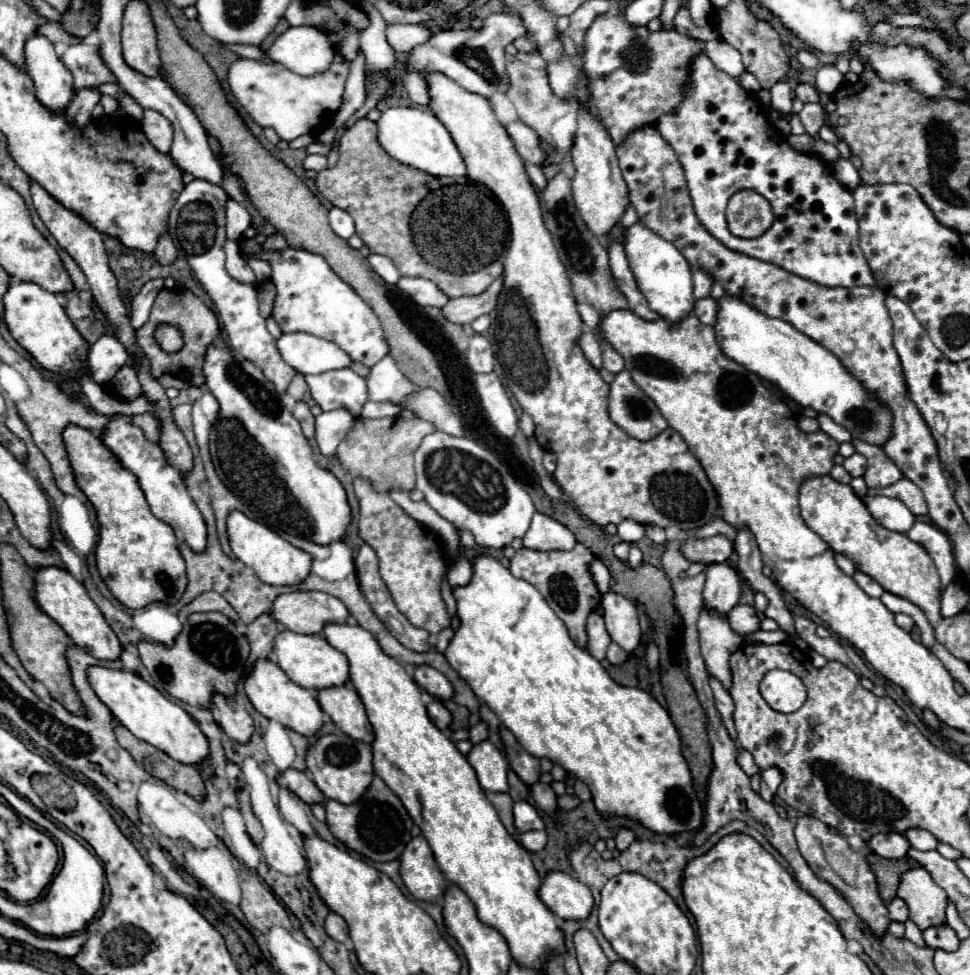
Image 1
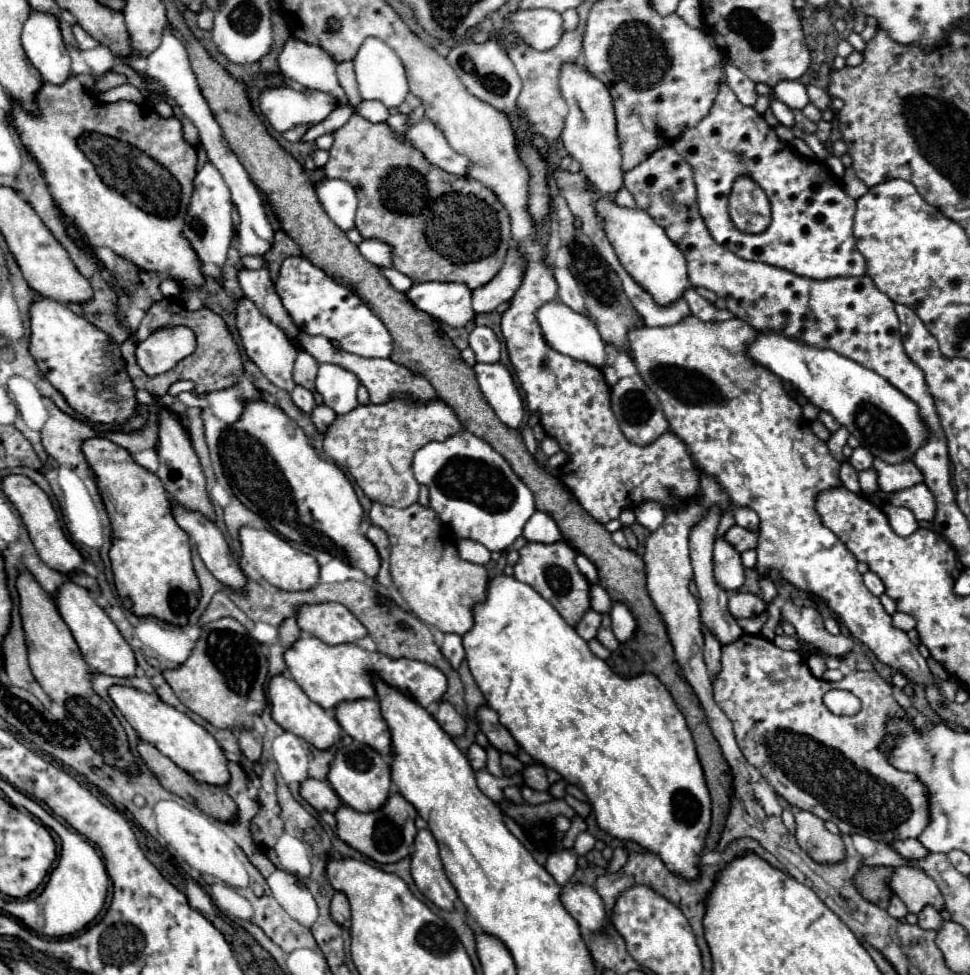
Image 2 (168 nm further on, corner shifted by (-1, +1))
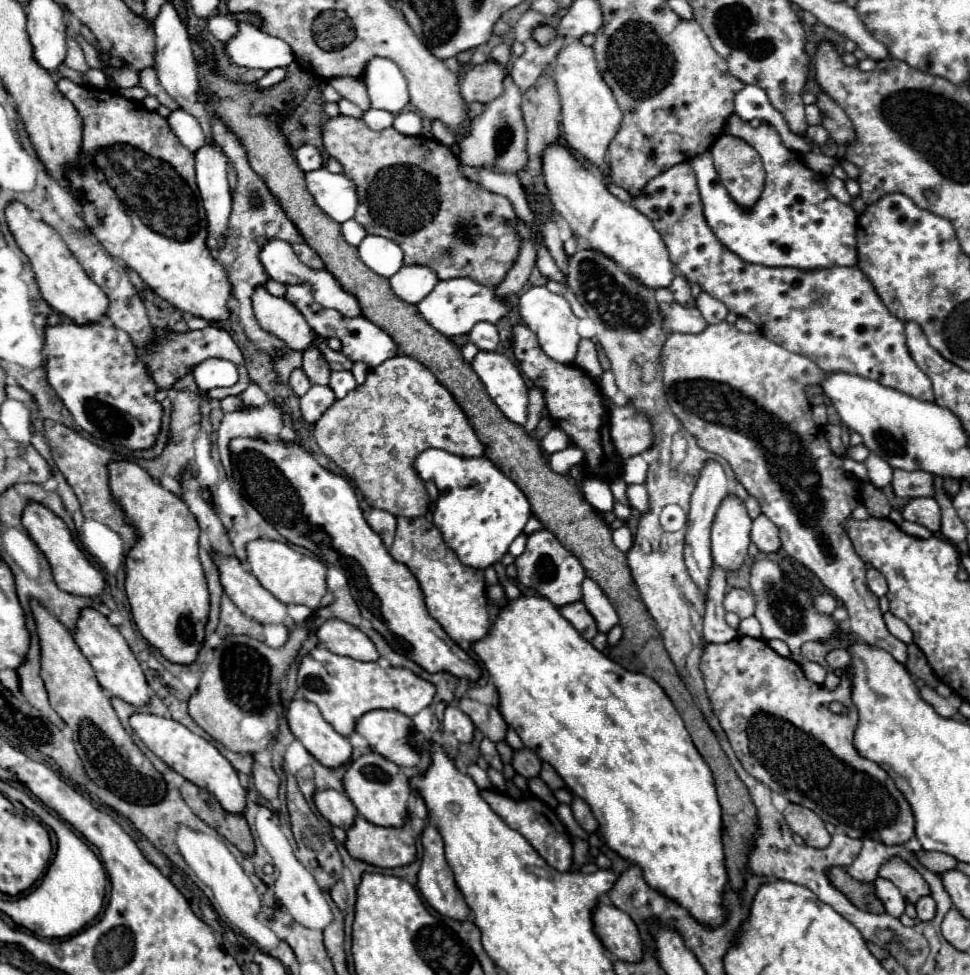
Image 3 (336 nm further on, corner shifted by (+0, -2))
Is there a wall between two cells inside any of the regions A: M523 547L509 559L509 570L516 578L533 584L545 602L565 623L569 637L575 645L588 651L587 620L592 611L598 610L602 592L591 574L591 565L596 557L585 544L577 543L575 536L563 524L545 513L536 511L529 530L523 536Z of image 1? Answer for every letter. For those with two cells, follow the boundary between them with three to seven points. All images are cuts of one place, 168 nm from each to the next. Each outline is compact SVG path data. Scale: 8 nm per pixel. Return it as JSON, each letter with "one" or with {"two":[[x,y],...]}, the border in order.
{"A":{"two":[[578,543],[566,550],[538,550],[523,547]]}}

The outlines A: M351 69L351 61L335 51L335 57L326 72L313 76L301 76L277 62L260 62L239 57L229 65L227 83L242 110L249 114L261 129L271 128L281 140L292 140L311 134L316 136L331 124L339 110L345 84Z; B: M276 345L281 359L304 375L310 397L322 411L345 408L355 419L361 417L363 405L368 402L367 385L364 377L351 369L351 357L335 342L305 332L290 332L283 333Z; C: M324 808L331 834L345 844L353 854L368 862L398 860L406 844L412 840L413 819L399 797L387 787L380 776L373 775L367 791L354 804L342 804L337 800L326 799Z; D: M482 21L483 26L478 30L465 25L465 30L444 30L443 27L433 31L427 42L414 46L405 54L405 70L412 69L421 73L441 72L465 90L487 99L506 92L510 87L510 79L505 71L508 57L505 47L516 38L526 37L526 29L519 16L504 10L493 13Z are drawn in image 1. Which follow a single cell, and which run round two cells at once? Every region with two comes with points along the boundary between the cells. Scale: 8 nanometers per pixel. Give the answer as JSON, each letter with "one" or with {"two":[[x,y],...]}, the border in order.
{"A":"one","B":{"two":[[350,369],[345,367],[315,374],[306,373],[304,375]]},"C":"one","D":"one"}

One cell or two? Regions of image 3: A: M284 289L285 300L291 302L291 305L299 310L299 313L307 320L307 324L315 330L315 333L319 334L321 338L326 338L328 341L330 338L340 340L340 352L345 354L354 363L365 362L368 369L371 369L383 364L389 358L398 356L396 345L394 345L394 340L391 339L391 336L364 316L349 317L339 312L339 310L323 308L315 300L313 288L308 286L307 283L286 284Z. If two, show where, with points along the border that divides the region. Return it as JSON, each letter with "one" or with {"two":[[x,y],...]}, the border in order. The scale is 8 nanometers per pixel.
{"A":"one"}

